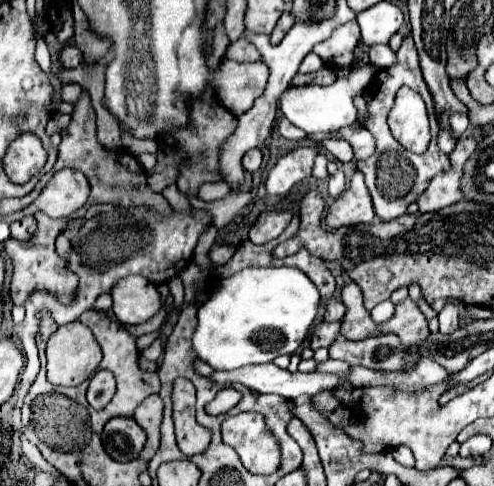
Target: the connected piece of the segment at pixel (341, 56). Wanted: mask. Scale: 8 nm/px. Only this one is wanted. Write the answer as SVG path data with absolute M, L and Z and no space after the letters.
M349 22L339 26L331 38L317 44L313 52L321 56L327 64L333 66L349 66L353 60L353 48L357 46L357 40L361 38L357 22Z

